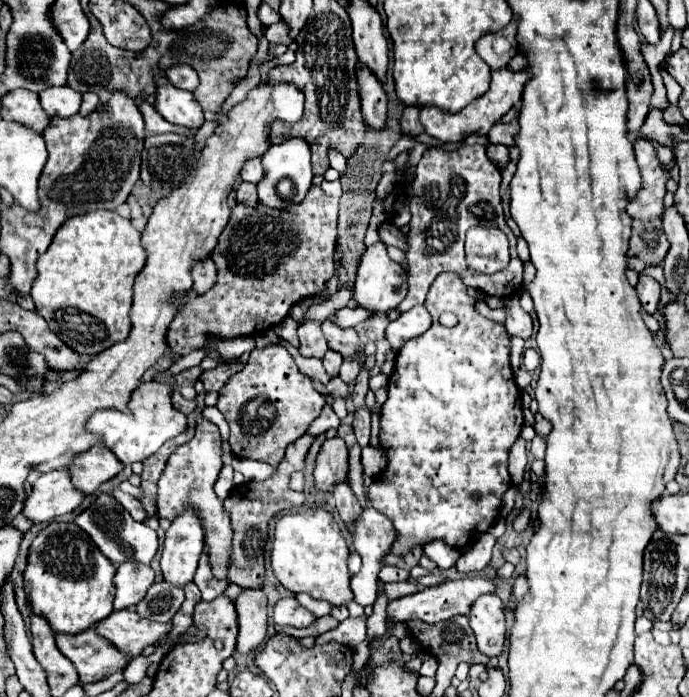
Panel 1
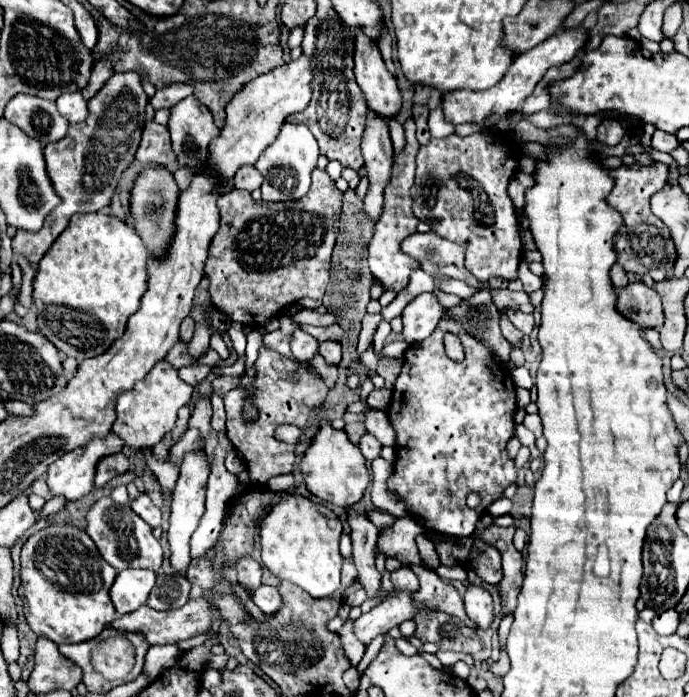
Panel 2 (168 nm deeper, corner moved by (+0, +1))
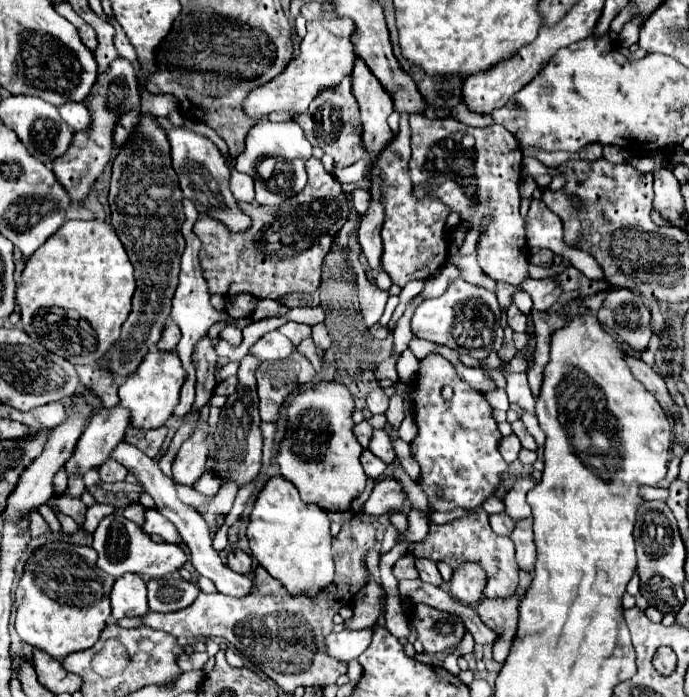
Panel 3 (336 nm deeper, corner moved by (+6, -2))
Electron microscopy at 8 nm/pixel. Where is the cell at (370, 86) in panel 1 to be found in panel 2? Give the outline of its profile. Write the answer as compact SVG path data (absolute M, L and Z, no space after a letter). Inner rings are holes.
M367 114L367 128L361 142L361 154L369 178L369 190L365 194L365 214L377 222L383 212L383 194L391 180L393 168L393 146L389 138L387 120Z

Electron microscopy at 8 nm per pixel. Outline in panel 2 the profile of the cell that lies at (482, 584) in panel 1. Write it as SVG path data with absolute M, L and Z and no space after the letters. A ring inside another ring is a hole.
M401 592L391 594L381 604L377 604L371 612L357 618L353 622L353 632L365 646L369 646L375 636L387 634L393 626L399 626L401 622L411 620L417 614L419 612L415 612L409 594L401 594Z

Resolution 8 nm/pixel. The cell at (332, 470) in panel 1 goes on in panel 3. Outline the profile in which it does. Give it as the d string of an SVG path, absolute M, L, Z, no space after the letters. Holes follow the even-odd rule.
M317 383L301 391L289 407L287 415L287 435L281 443L277 463L281 475L289 479L305 503L315 503L327 511L347 511L351 501L357 499L367 483L367 475L359 463L363 447L353 435L353 397L341 383Z

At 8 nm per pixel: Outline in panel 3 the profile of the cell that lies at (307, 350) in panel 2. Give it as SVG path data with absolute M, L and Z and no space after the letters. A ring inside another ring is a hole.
M271 331L267 335L263 335L253 347L251 347L251 355L255 355L259 361L277 361L277 359L287 359L289 355L293 355L297 347L293 347L293 343L289 343L289 339L285 339L285 335L281 335L279 331Z

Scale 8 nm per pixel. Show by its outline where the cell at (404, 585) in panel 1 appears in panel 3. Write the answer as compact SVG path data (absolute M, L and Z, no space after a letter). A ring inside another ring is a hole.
M403 555L395 565L393 565L393 575L403 581L403 579L417 579L417 571L413 565L413 557L411 555Z

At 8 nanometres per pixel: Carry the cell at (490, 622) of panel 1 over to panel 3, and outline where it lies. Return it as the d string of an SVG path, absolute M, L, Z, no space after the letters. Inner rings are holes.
M465 563L459 569L453 571L453 579L451 579L451 595L467 605L467 607L475 607L481 597L483 597L483 587L485 587L485 571L475 565L475 563Z

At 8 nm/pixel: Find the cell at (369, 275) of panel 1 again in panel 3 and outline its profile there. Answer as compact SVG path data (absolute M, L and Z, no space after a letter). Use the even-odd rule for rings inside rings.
M401 113L399 133L393 139L393 143L385 147L385 151L381 153L381 161L379 161L381 175L385 179L385 187L383 187L385 223L381 229L381 239L383 239L381 269L399 287L405 287L405 283L413 279L425 281L433 273L437 273L439 267L445 265L447 261L447 245L449 245L447 241L449 235L445 233L445 219L449 215L449 209L433 197L421 199L421 201L413 197L413 187L409 179L409 169L407 169L409 155L411 155L409 139L411 139L411 131L407 123L407 115Z

